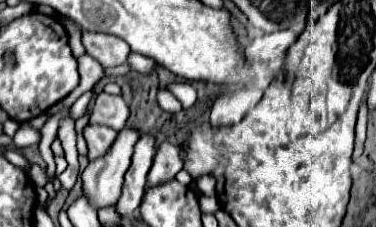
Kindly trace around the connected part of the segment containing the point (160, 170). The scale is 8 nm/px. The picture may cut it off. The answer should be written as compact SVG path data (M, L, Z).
M163 142L153 158L153 166L147 174L147 188L161 186L163 182L169 182L175 178L175 174L183 168L183 162L179 158L177 146L171 142Z

